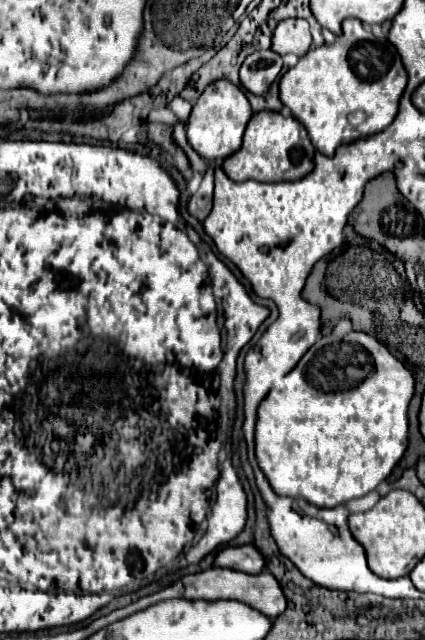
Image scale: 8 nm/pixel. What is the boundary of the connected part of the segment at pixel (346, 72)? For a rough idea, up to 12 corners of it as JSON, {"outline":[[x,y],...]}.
{"outline":[[348,18],[280,80],[314,144],[382,132],[408,82],[396,48]]}

